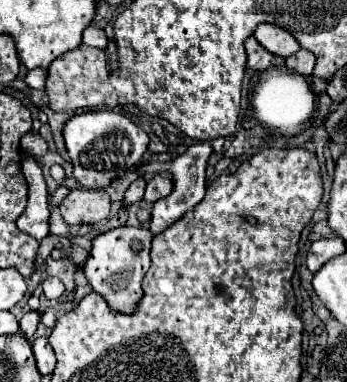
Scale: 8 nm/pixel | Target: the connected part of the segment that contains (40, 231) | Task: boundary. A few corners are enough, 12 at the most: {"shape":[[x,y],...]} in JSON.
{"shape":[[23,153],[29,183],[17,227],[41,241],[49,235],[47,185],[37,161]]}

